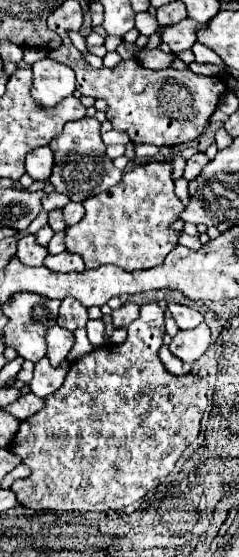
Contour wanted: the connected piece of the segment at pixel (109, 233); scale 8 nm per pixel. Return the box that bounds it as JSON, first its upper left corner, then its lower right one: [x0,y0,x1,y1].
[65,161,185,271]

